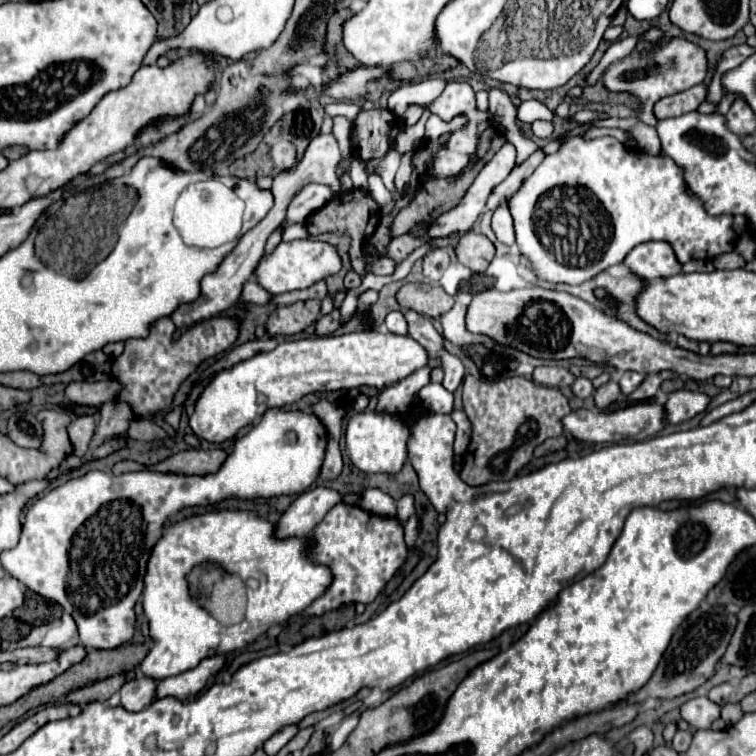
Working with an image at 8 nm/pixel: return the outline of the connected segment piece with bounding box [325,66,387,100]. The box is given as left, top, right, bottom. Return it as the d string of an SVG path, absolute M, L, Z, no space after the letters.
M357 68L353 72L347 72L343 74L337 82L331 82L327 84L325 88L325 94L331 96L331 98L337 98L337 100L345 100L345 98L351 98L351 100L359 100L365 96L365 88L367 88L367 82L371 82L373 78L377 80L383 80L385 78L385 68Z

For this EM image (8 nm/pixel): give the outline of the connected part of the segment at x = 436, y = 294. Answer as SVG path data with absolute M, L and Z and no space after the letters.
M431 282L421 284L405 284L397 292L397 302L401 306L407 306L413 312L419 312L429 318L439 318L441 314L449 312L453 308L453 296L445 294L443 288Z

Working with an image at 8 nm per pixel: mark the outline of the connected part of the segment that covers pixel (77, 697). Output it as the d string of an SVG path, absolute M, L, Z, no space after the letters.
M117 674L113 678L105 678L101 682L95 682L93 686L85 686L81 690L73 690L67 694L67 702L87 706L91 702L105 702L109 700L121 686L125 684L125 676Z

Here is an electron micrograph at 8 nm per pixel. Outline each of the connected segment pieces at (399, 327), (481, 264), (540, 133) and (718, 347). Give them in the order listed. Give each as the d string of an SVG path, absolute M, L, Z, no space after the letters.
M389 312L385 318L385 328L393 334L399 334L399 336L407 334L407 322L401 312Z
M465 232L459 242L459 262L473 270L473 274L483 274L495 256L493 242L475 232Z
M535 120L532 123L533 134L538 138L548 138L552 135L554 125L551 122L545 122L545 120Z
M715 342L715 344L711 344L711 354L713 354L713 356L735 354L735 352L741 352L741 348L735 346L735 344L731 344L731 342Z

